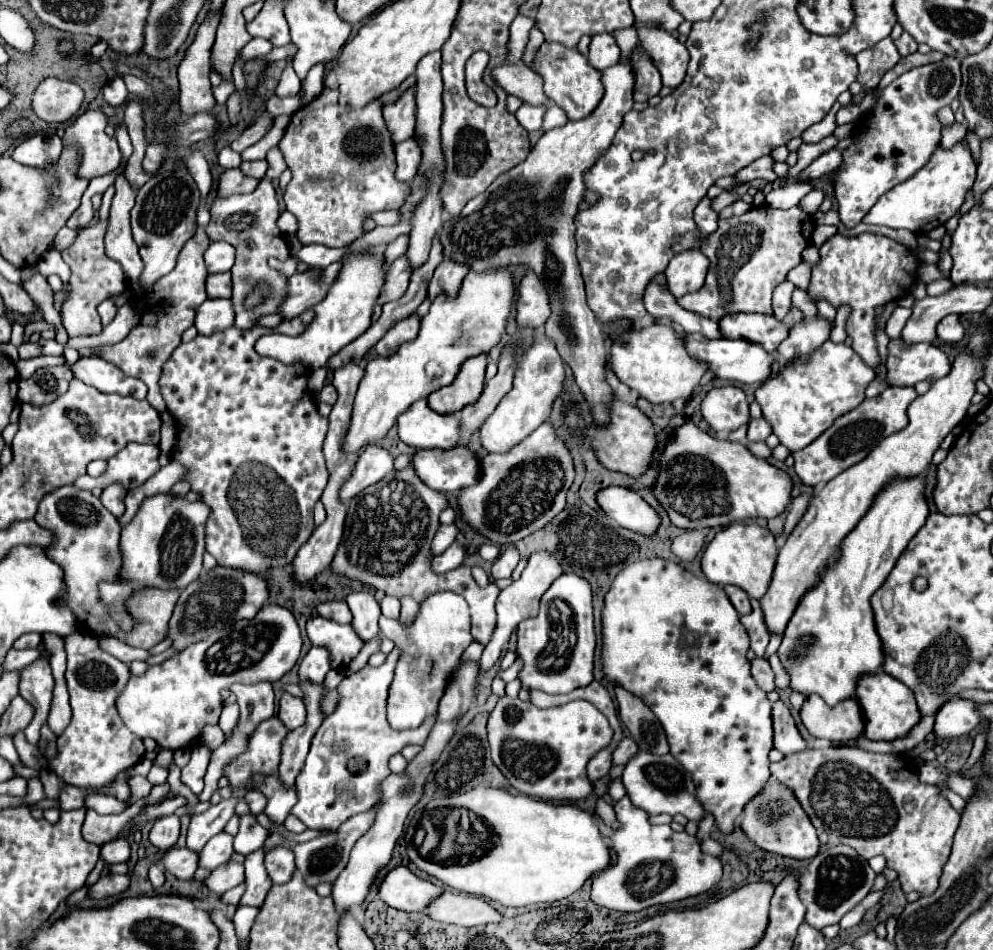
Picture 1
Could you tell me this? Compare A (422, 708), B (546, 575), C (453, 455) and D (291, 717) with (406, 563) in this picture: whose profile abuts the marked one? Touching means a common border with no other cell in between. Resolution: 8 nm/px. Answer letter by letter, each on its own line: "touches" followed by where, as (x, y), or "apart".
A: touches (463, 598)
B: touches (496, 616)
C: touches (425, 483)
D: apart

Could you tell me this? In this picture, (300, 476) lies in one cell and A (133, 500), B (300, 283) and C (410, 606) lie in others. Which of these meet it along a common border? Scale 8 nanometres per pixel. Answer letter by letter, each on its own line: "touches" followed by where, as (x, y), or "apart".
A: touches (181, 466)
B: touches (299, 314)
C: apart

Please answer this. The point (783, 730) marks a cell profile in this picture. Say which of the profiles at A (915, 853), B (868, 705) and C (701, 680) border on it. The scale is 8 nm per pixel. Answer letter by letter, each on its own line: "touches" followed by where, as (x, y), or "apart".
A: touches (797, 752)
B: apart
C: touches (772, 726)

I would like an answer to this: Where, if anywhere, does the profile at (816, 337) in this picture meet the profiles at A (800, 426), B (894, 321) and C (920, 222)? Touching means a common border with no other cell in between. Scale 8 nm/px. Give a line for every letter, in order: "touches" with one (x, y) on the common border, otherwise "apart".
A: touches (805, 355)
B: apart
C: apart

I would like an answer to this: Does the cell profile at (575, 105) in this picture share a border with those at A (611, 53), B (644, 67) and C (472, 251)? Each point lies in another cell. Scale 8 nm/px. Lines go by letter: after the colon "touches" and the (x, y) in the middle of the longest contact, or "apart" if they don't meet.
A: touches (593, 66)
B: apart
C: touches (597, 103)

